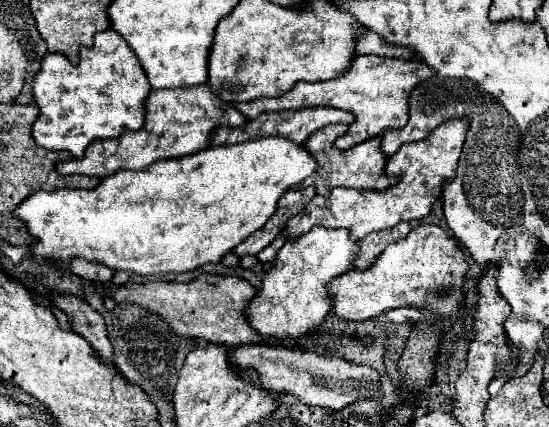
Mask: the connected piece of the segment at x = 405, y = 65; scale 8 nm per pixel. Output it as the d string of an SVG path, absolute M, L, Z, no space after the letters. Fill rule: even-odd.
M356 56L342 76L324 82L298 82L294 88L280 98L262 98L244 104L232 104L246 120L256 118L262 112L276 110L300 110L300 108L316 108L316 106L332 106L354 114L354 122L348 126L348 132L336 140L340 150L348 150L354 144L380 136L388 128L402 128L408 122L408 94L410 90L430 78L434 72L420 60L410 58L384 58L384 56Z

